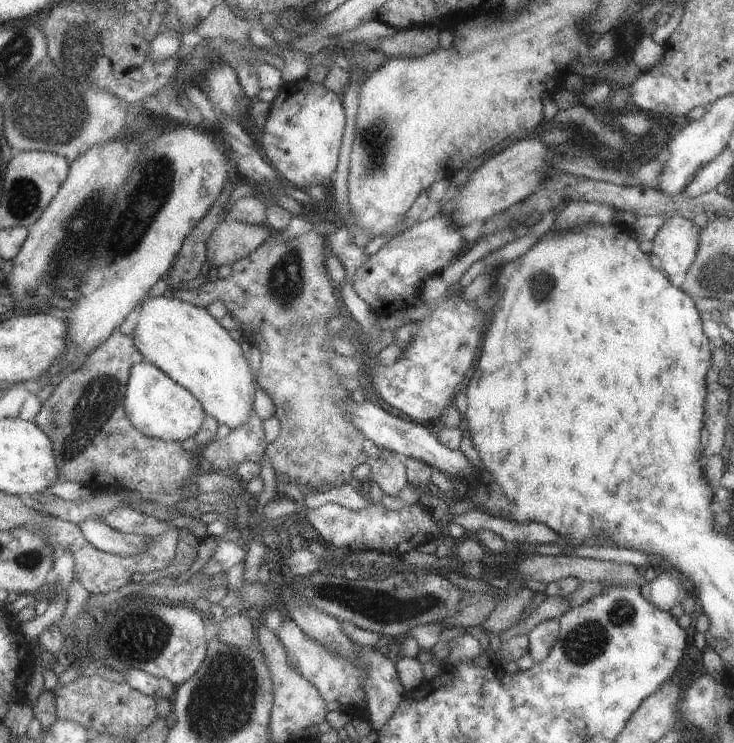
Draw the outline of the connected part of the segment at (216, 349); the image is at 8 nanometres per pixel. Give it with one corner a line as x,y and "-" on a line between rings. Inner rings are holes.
145,296
143,302
136,307
133,315
134,328
131,340
143,357
143,361
155,365
162,370
173,382
180,384
189,391
202,406
204,414
211,416
217,424
225,424
229,430
239,428
252,415
253,394
256,390
253,368
243,356
240,344
233,340
217,320
211,317
205,307
201,308
181,302
172,296

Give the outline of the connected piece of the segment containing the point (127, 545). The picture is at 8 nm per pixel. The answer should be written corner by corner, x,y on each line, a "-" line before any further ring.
98,517
85,518
76,524
83,538
97,550
117,554
117,556
133,556
145,550
145,535
122,533
109,528

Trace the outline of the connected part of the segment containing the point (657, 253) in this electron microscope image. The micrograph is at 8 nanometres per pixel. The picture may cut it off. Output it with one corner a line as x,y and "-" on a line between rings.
671,215
652,238
652,263
666,276
683,274
695,258
699,227
691,219

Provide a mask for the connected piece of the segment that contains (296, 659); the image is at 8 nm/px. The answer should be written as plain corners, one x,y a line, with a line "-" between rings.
283,618
279,630
273,632
273,634
281,642
281,646
285,648
285,660
287,660
291,670
294,670
301,678
307,680
326,703
332,701
339,702
344,710
349,710
353,705
367,708
365,703
367,698
361,684
361,680
365,678
361,666
355,666
353,662
343,660
343,658
335,656
333,652
329,652
327,648
323,648
321,644
309,640
295,626
295,623
288,618

